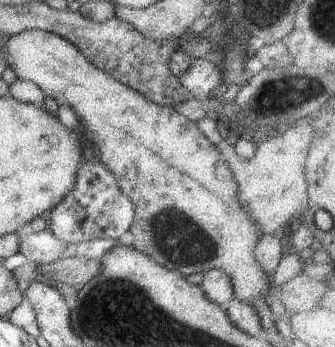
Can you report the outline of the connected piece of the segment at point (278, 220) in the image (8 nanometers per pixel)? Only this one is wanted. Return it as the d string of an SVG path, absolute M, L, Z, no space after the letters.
M305 120L267 137L259 137L256 154L251 159L237 155L234 145L229 144L224 137L216 145L238 182L240 203L254 218L262 234L278 234L291 217L302 215L308 207L306 158L314 139L315 124Z

